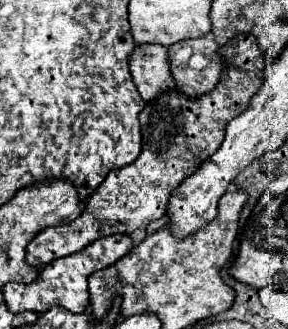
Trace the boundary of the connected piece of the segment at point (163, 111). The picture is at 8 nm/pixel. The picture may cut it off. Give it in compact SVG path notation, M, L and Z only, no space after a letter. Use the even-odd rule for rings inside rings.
M238 34L230 44L220 48L224 70L220 82L212 92L190 98L178 88L164 90L154 100L146 102L140 112L142 126L142 152L140 156L120 170L112 170L106 180L88 198L88 210L70 224L50 226L42 230L26 250L26 260L32 266L44 266L56 258L74 254L90 242L110 234L132 234L146 230L152 220L158 220L168 210L172 192L184 178L194 174L198 166L208 160L222 144L226 124L248 108L252 94L264 82L266 56L260 52L258 38L252 34ZM256 70L256 76L254 76Z

